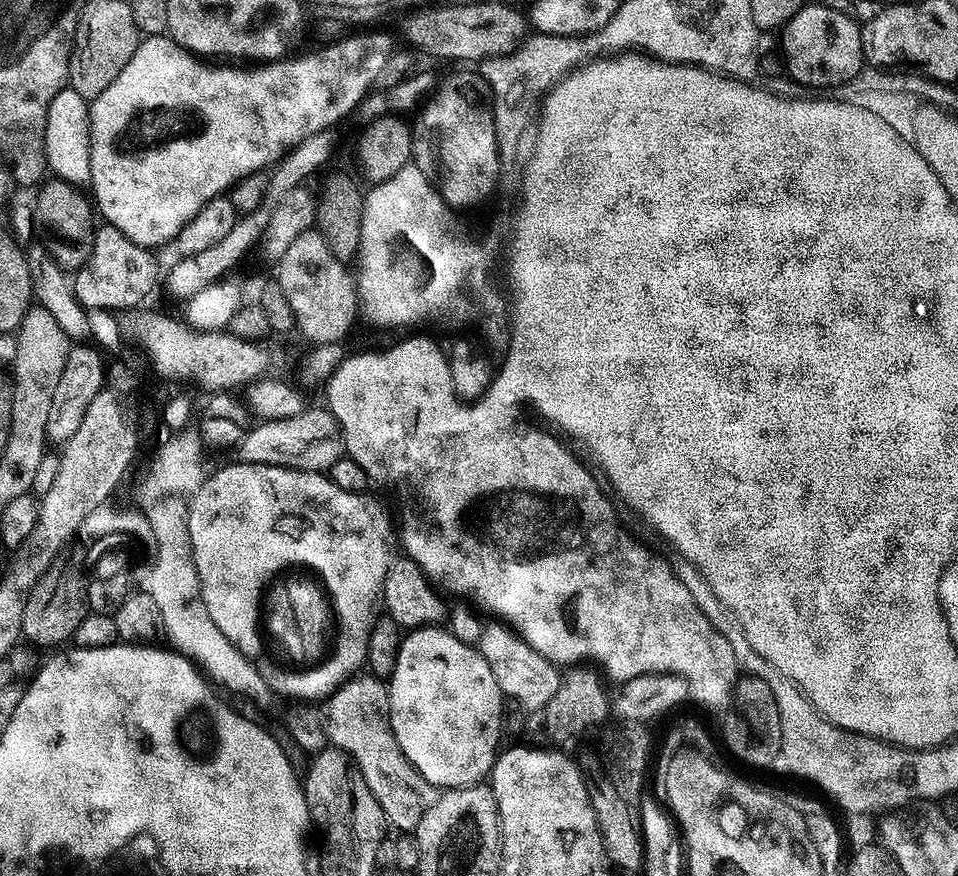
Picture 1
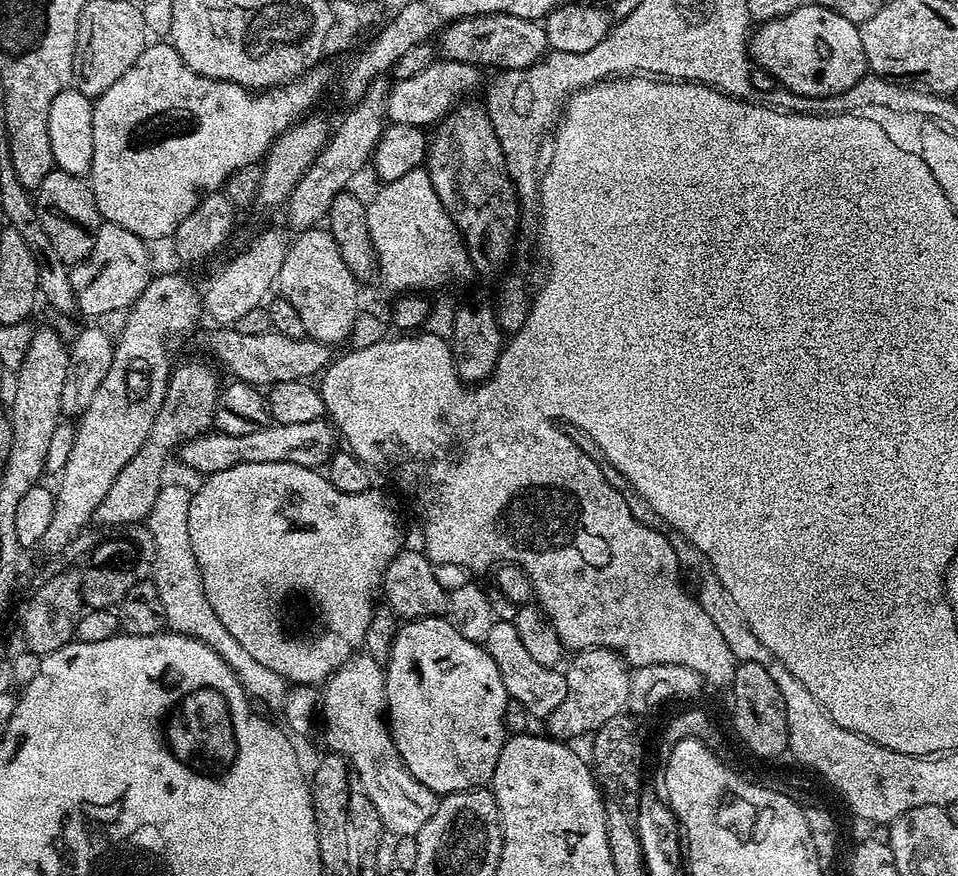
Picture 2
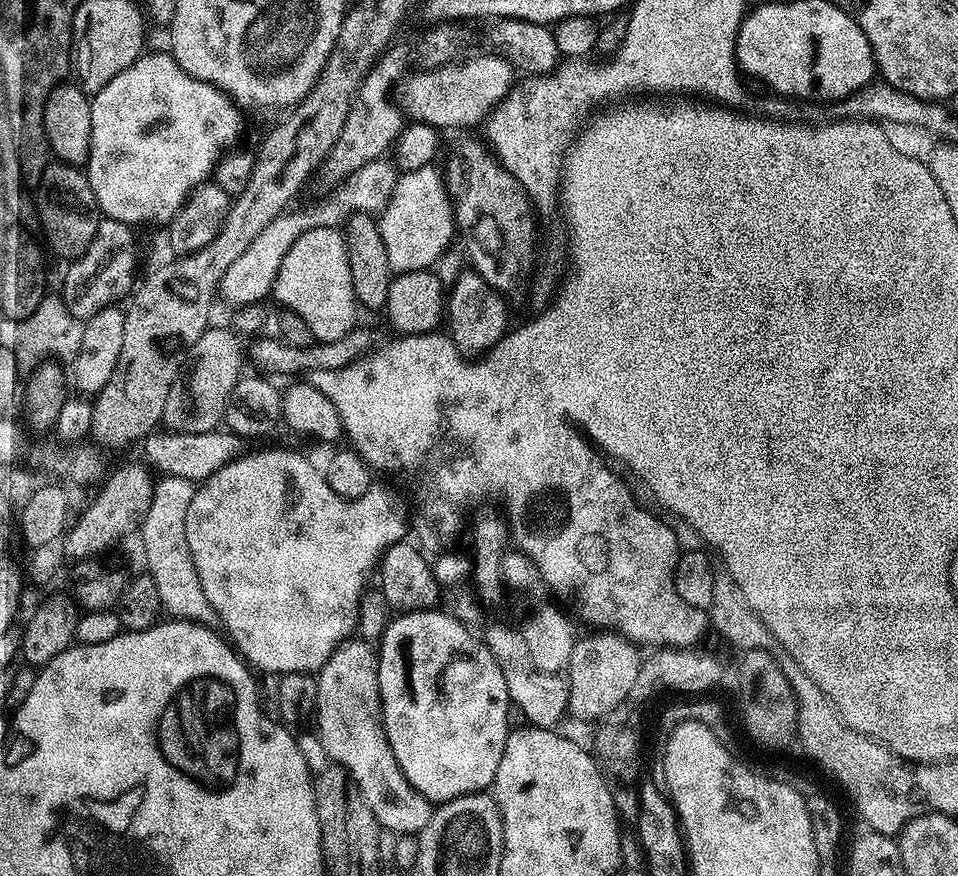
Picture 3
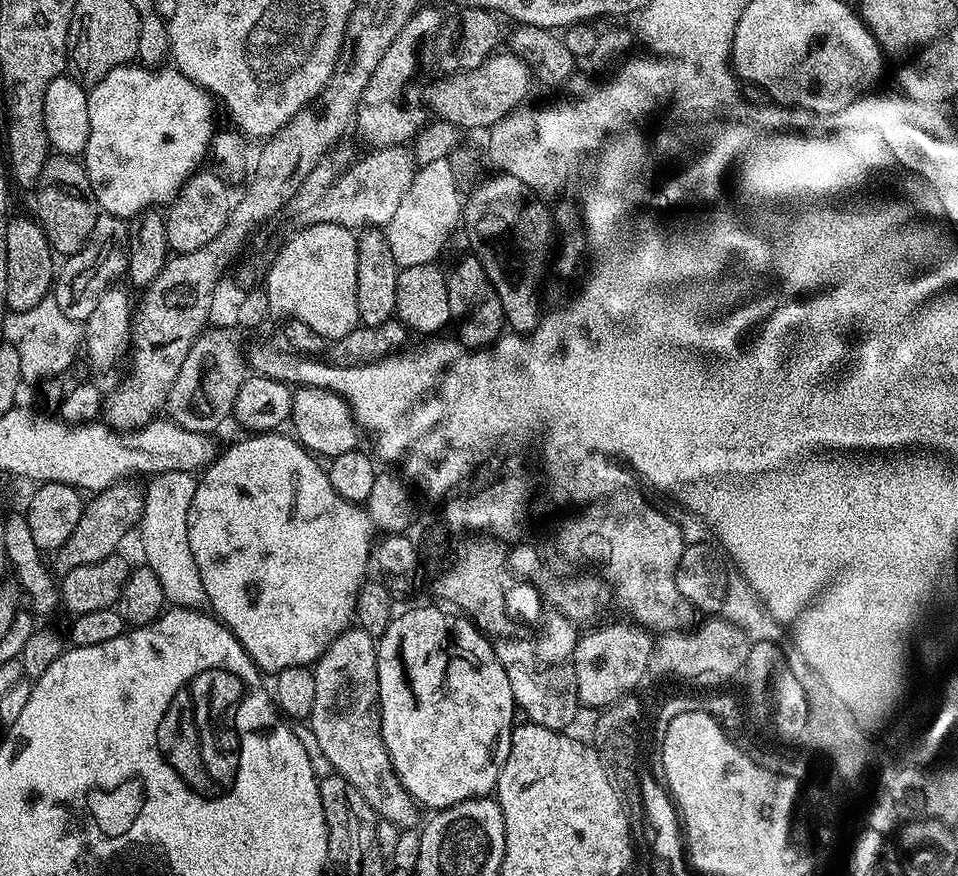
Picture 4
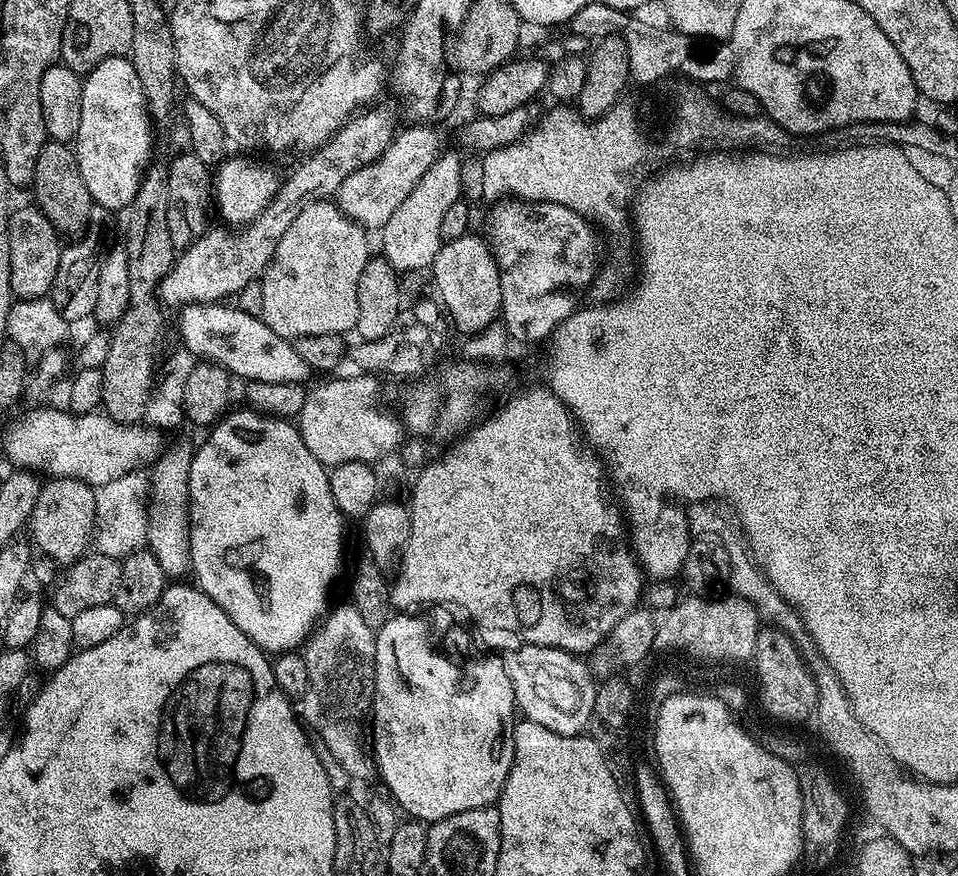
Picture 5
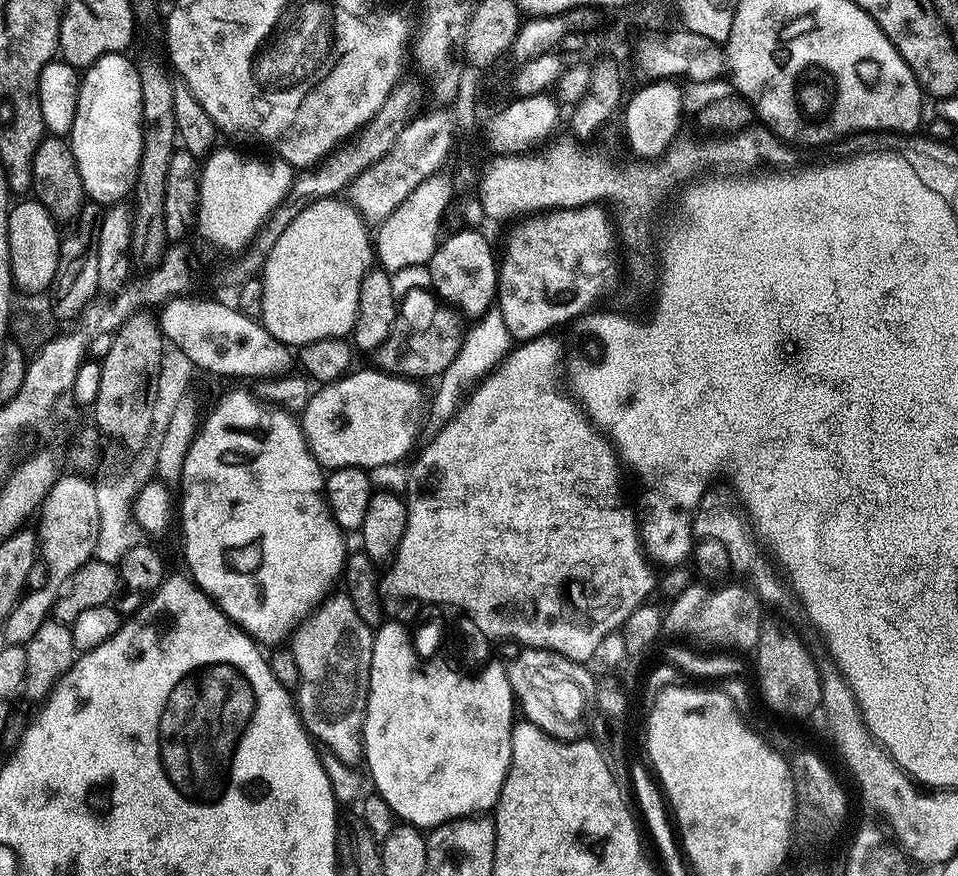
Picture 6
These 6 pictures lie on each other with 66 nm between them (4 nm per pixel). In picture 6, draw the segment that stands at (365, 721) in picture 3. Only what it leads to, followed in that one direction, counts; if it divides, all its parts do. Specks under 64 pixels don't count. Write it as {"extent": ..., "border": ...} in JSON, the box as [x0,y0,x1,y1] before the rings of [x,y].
{"extent":[290,594,373,766],"border":[[[329,594],[297,623],[290,636],[294,662],[298,662],[300,683],[294,692],[300,720],[313,741],[328,747],[344,762],[353,766],[361,763],[364,755],[364,711],[368,705],[368,683],[372,661],[373,629],[354,610],[347,594]]]}

